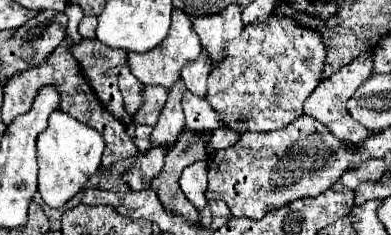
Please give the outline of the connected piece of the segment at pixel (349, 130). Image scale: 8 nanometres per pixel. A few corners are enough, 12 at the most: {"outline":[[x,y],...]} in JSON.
{"outline":[[370,53],[330,75],[304,103],[304,113],[336,137],[360,143],[346,99],[374,71]]}

